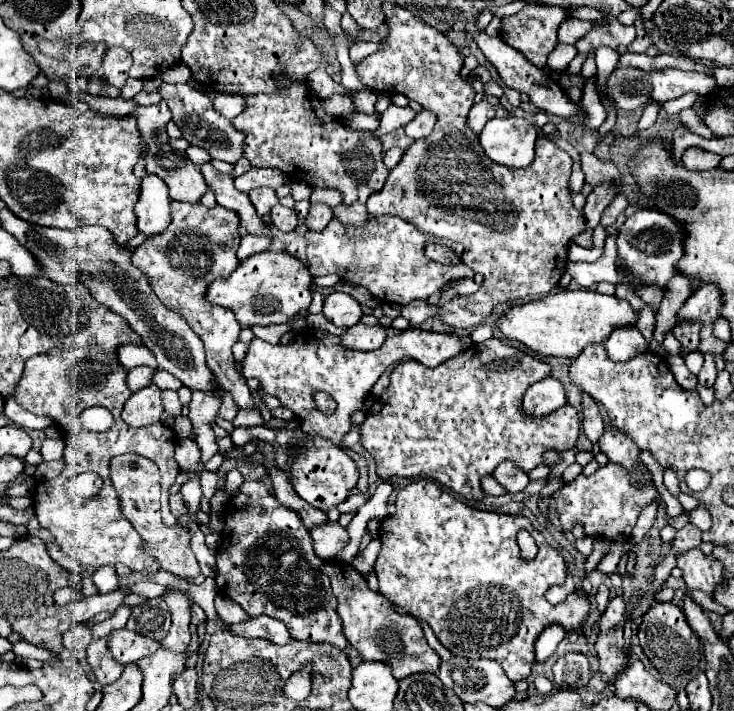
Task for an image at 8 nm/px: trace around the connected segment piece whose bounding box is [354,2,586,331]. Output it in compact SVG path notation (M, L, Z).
M394 2L384 3L384 12L388 24L387 41L383 41L380 53L374 53L358 63L354 69L364 87L376 89L380 93L404 93L412 101L418 101L424 109L430 109L438 115L438 123L434 133L426 139L414 141L404 153L402 161L390 171L384 189L370 195L366 207L372 217L390 215L400 217L412 225L416 225L422 233L458 241L464 245L464 259L470 269L484 275L484 283L472 295L458 295L444 307L430 305L426 300L413 301L402 307L402 315L412 323L420 325L429 317L438 315L446 325L456 327L458 331L470 331L476 327L490 311L502 301L524 299L530 295L548 295L560 281L566 271L568 261L568 241L578 235L586 227L586 219L580 211L572 207L572 199L568 195L568 177L572 173L572 159L566 151L556 147L550 139L538 139L536 143L536 159L532 165L524 169L508 169L492 163L480 147L478 135L472 133L466 125L466 115L474 103L476 91L470 83L460 79L462 59L450 39L424 25L418 17L412 17L408 9L400 9Z

